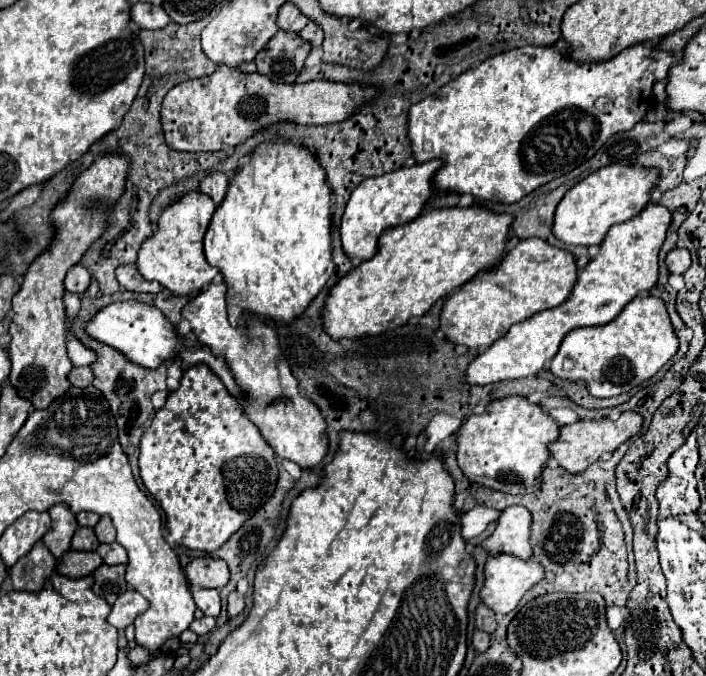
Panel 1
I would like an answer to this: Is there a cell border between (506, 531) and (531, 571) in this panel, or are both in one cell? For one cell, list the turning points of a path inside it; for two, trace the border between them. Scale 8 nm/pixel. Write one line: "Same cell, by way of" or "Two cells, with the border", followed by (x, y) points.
Two cells, with the border (491, 556), (499, 556), (500, 554), (511, 554), (512, 556), (517, 556), (522, 560), (533, 559)

